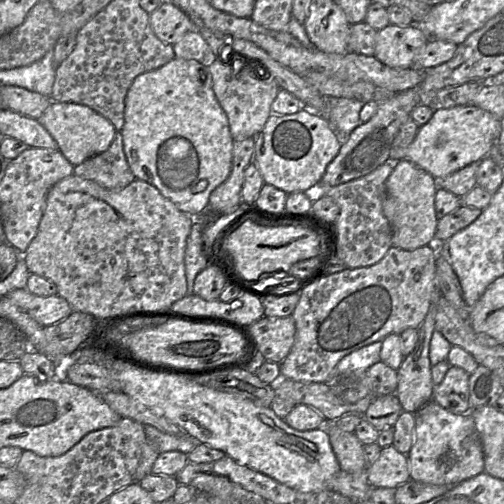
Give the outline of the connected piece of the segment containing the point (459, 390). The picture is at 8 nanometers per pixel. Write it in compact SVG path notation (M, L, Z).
M450 366L443 381L434 387L432 400L454 414L470 413L469 378L462 368Z

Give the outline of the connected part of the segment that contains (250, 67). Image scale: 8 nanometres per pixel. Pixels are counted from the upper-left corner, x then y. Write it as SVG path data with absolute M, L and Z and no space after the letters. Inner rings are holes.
M232 53L225 57L213 56L209 60L210 66L208 67L212 75L214 94L227 116L234 141L254 138L263 129L272 114L271 105L280 90L274 76L262 62L257 59L251 60L245 55L238 61L231 59L237 55L241 54ZM234 63L239 65L233 65ZM246 63L248 63L247 66ZM268 74L269 79L262 81L262 78L266 78Z

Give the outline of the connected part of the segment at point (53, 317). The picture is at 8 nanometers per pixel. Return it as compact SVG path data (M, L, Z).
M23 288L13 290L4 297L24 310L41 326L56 324L73 312L71 305L59 295L43 297Z

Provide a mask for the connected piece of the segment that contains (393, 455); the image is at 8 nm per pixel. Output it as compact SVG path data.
M394 446L382 448L375 462L368 465L367 479L372 488L397 488L410 480L408 457Z

